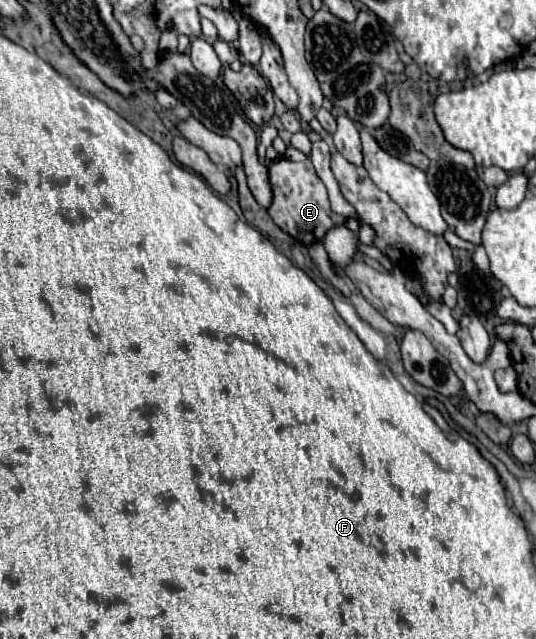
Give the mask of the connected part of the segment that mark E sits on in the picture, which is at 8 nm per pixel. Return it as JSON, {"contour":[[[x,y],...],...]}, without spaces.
{"contour":[[[286,157],[274,161],[270,167],[270,183],[272,183],[272,193],[274,193],[274,201],[268,209],[272,221],[286,231],[290,237],[294,237],[296,241],[302,241],[304,245],[312,245],[322,241],[322,235],[344,223],[344,217],[334,213],[330,209],[330,201],[328,201],[328,193],[324,183],[320,181],[320,177],[314,171],[314,165],[310,159],[302,161],[302,163],[294,163]]]}

